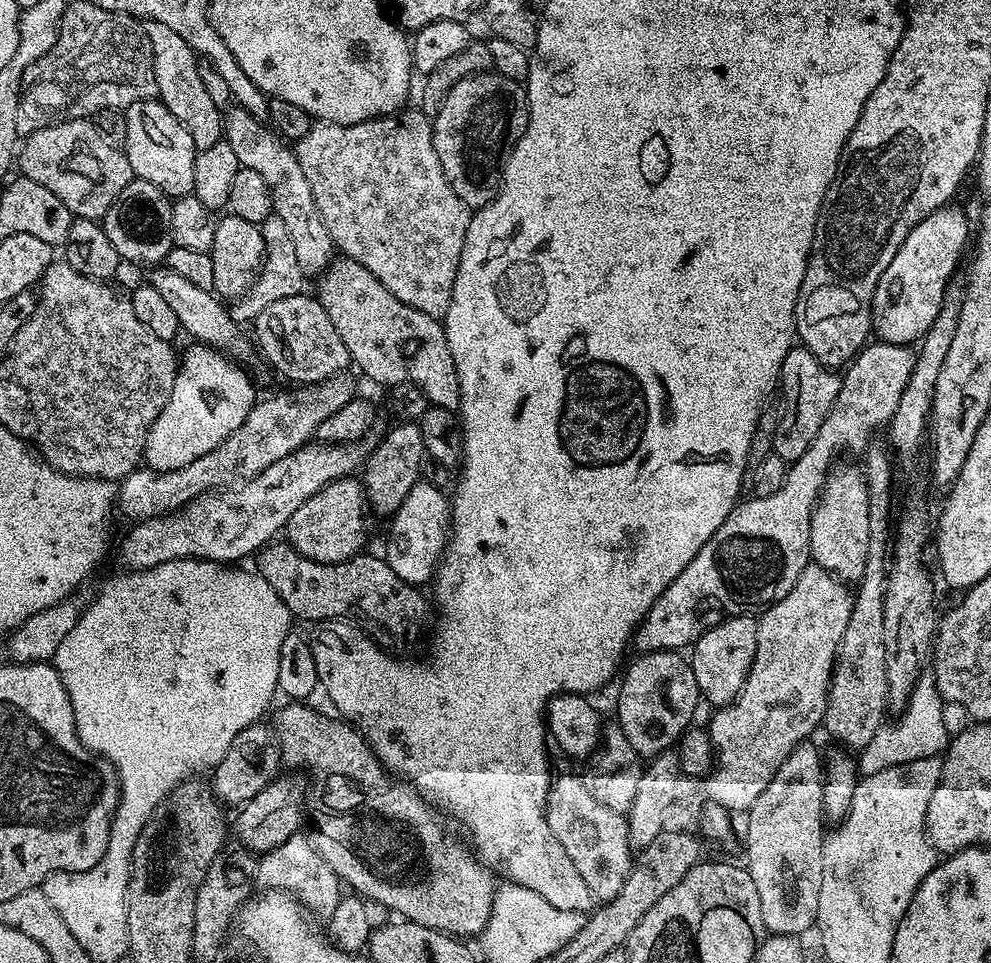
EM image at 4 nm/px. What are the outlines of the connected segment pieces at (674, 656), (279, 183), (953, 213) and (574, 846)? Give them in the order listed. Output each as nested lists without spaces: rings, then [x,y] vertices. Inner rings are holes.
[[[679,651],[645,652],[637,655],[632,665],[627,665],[616,696],[615,723],[626,734],[630,746],[641,758],[651,758],[659,752],[669,751],[679,741],[681,734],[693,723],[696,703],[702,697],[698,682],[694,682],[694,670]]]
[[[239,106],[227,109],[224,116],[223,139],[227,140],[228,145],[234,149],[241,168],[255,170],[262,177],[262,182],[266,182],[266,186],[270,190],[273,213],[278,218],[282,218],[282,223],[286,225],[286,231],[290,233],[290,238],[294,238],[294,251],[298,257],[298,266],[302,266],[302,274],[306,278],[315,277],[333,259],[334,245],[326,230],[326,222],[322,222],[322,214],[318,214],[314,194],[310,194],[310,182],[306,182],[306,174],[302,174],[302,166],[298,166],[295,151],[263,119],[251,116],[245,108]]]
[[[945,206],[934,210],[922,222],[918,222],[918,226],[914,226],[914,230],[906,234],[898,254],[890,258],[890,266],[882,270],[882,278],[878,278],[878,286],[872,299],[872,332],[877,341],[912,346],[922,339],[930,326],[934,326],[934,318],[938,318],[938,310],[942,310],[946,290],[953,283],[955,276],[952,275],[959,264],[961,267],[962,257],[970,244],[970,220],[968,224],[963,210],[952,207]]]
[[[557,775],[553,779],[544,813],[550,834],[562,842],[562,850],[570,854],[570,862],[574,862],[586,886],[590,886],[593,897],[600,902],[613,900],[622,890],[634,863],[627,819],[621,813],[610,810],[610,806],[602,806],[602,802],[598,802],[594,794],[586,790],[579,775]]]

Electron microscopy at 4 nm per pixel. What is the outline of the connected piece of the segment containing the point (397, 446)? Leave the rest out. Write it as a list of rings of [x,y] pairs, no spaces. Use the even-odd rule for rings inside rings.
[[[400,422],[395,425],[367,453],[362,465],[362,483],[364,495],[369,509],[372,508],[383,518],[390,518],[402,506],[402,498],[410,494],[410,486],[417,484],[421,477],[421,464],[426,459],[424,443],[422,442],[422,430],[419,423]]]

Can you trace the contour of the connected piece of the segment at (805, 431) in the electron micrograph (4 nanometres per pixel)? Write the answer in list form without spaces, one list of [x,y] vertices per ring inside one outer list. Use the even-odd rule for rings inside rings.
[[[794,346],[786,354],[782,362],[779,391],[784,391],[784,412],[779,413],[776,421],[776,430],[772,433],[772,450],[783,460],[795,462],[806,454],[810,442],[814,442],[814,434],[818,434],[818,426],[830,414],[834,406],[834,398],[838,398],[841,377],[833,369],[827,368],[810,349],[803,346]]]

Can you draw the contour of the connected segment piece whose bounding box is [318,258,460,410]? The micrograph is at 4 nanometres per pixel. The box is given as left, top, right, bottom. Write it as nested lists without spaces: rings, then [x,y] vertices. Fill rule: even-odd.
[[[336,258],[331,261],[319,273],[320,292],[318,299],[320,305],[330,314],[330,322],[334,322],[334,330],[346,342],[349,361],[357,364],[370,379],[376,384],[391,386],[402,384],[407,381],[416,384],[424,390],[429,405],[437,408],[459,409],[460,406],[460,383],[458,382],[458,370],[454,366],[454,358],[450,354],[450,342],[446,342],[443,323],[437,317],[430,314],[422,314],[422,310],[414,310],[406,306],[366,266],[347,258]]]

